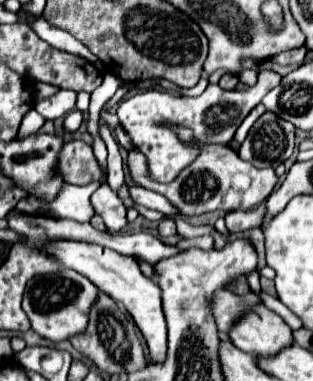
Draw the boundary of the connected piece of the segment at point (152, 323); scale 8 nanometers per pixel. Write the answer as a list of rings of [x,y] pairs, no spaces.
[[[62,240],[62,242],[54,242],[46,246],[46,252],[56,256],[64,268],[72,268],[80,274],[84,274],[86,278],[90,278],[90,282],[94,282],[102,292],[106,292],[110,298],[114,298],[116,302],[122,302],[124,308],[128,310],[128,314],[134,318],[136,326],[140,328],[148,350],[150,350],[150,358],[154,364],[162,364],[166,360],[166,350],[168,350],[168,328],[166,328],[166,320],[162,314],[162,298],[160,298],[160,288],[158,284],[142,274],[138,262],[134,258],[128,256],[120,256],[114,250],[102,248],[98,244],[86,244],[86,242],[72,242],[72,240]]]

